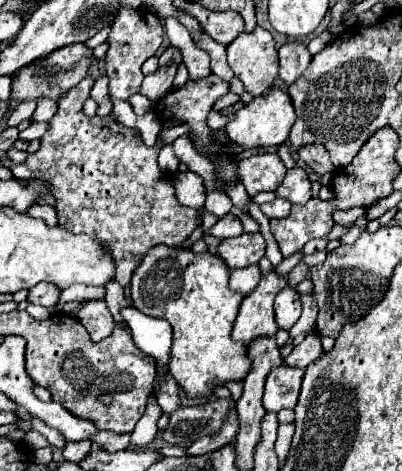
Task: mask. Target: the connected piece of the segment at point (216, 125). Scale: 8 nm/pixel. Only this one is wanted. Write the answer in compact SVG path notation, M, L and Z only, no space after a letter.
M212 111L212 113L208 115L208 125L210 125L212 129L224 129L232 119L234 119L234 113L222 115L222 113L218 113L218 111Z

